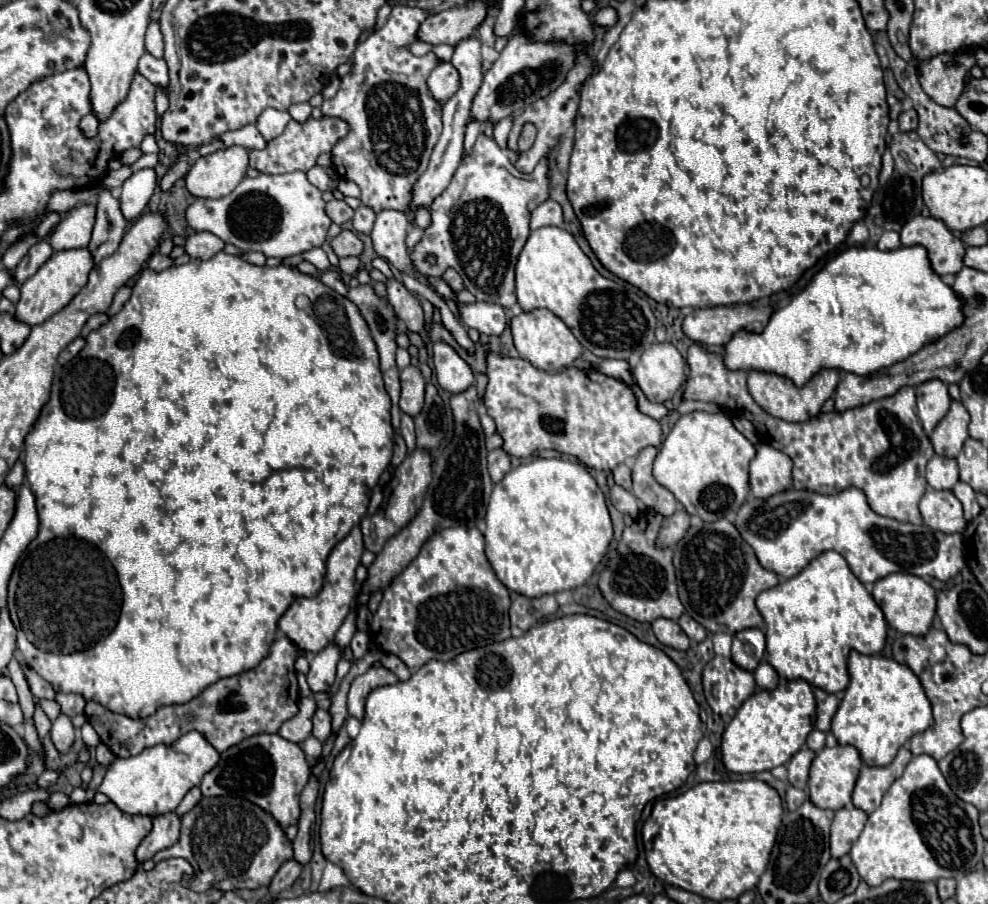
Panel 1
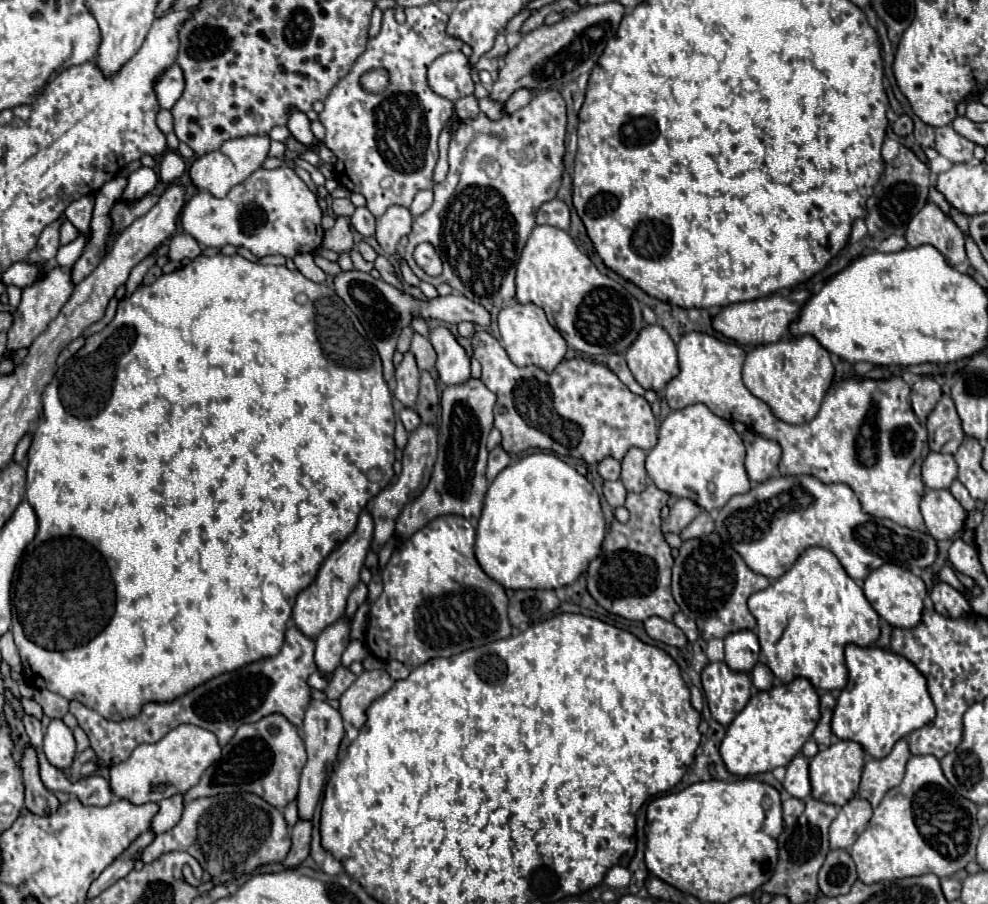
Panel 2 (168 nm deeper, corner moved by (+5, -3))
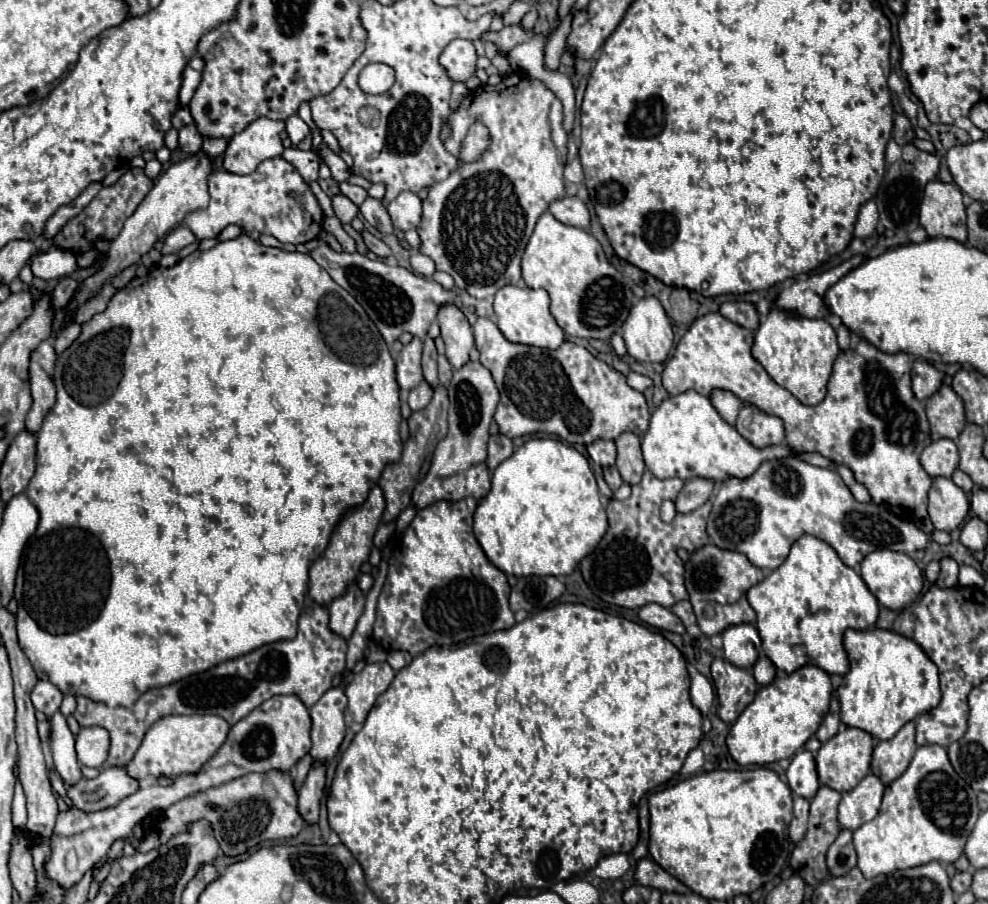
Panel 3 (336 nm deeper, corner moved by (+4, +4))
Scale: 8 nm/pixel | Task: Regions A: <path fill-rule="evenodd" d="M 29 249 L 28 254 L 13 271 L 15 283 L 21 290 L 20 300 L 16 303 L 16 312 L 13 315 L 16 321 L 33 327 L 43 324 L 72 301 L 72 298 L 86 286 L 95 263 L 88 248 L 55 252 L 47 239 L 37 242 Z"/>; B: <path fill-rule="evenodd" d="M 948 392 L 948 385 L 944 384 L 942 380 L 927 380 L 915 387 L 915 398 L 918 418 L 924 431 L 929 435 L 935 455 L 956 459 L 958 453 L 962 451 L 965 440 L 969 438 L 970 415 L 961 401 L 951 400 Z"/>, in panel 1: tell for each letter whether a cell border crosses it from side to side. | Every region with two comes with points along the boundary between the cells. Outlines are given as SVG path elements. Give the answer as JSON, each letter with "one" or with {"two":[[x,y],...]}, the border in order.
{"A":{"two":[[54,251],[32,275],[19,285]]},"B":{"two":[[951,400],[947,412],[937,422],[929,435]]}}

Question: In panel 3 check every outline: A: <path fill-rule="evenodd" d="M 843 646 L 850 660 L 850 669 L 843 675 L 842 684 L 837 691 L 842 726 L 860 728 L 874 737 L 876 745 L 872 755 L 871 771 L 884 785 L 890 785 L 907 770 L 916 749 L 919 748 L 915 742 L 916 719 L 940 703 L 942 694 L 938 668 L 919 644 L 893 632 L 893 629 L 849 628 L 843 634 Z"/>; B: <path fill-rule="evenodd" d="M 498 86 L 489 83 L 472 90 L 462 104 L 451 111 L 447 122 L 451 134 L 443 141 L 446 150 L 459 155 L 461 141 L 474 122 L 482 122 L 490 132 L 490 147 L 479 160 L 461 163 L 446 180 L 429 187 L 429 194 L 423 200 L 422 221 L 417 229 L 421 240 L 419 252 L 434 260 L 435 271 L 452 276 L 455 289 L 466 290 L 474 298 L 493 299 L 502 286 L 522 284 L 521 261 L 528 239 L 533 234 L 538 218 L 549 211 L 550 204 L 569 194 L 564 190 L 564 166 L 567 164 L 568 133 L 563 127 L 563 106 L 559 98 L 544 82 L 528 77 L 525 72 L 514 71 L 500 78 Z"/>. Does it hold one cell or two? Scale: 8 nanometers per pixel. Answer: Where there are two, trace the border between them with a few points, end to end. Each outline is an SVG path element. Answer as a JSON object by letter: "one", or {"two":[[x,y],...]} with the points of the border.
{"A":{"two":[[914,721],[908,721],[892,737],[876,742]]},"B":"one"}

